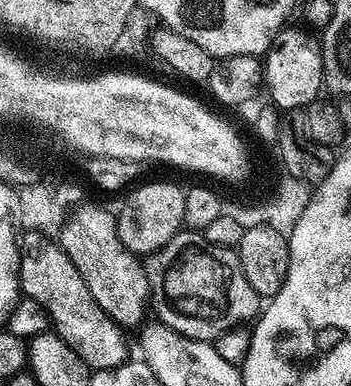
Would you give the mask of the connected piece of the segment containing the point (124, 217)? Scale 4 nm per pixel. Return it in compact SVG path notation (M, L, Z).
M155 180L152 184L140 183L126 193L123 205L117 208L117 234L121 242L134 256L146 258L161 250L184 227L185 191L167 180Z

